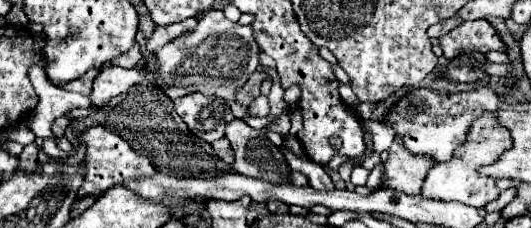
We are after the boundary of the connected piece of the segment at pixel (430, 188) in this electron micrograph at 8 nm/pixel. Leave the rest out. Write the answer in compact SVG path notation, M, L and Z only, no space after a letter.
M483 113L477 117L467 133L467 141L455 149L455 157L447 163L435 163L425 179L423 197L439 199L439 201L459 201L477 209L483 209L487 203L499 197L499 189L495 187L495 179L479 175L479 167L499 161L503 151L511 149L511 133L497 121L497 113Z

